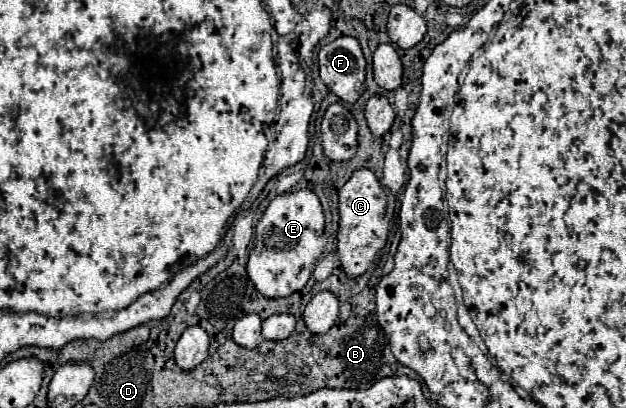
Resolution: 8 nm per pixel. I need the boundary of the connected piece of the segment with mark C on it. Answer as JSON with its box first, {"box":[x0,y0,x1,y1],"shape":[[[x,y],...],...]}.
{"box":[338,169,390,277],"shape":[[[358,169],[338,191],[340,199],[340,229],[338,257],[348,277],[360,277],[372,265],[376,253],[386,245],[390,220],[386,217],[386,193],[370,169]]]}

